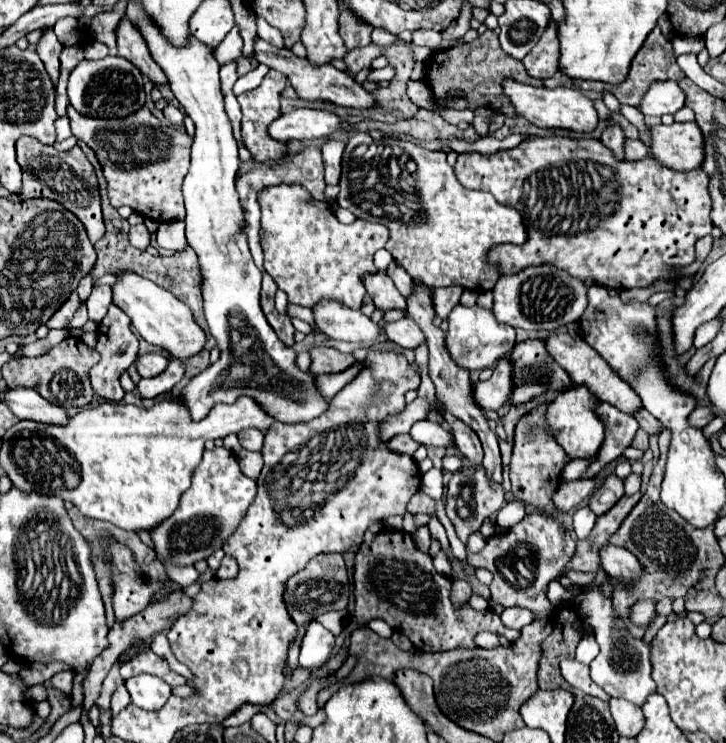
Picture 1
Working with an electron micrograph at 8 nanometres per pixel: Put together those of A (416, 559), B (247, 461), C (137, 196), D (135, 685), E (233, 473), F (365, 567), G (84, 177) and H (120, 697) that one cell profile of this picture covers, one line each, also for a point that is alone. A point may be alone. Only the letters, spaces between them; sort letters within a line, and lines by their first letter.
A F
B
C
D
E
G
H

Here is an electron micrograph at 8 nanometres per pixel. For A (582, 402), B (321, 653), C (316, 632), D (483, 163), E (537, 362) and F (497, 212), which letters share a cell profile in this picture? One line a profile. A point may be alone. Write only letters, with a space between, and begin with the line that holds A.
A
B C
D
E
F

